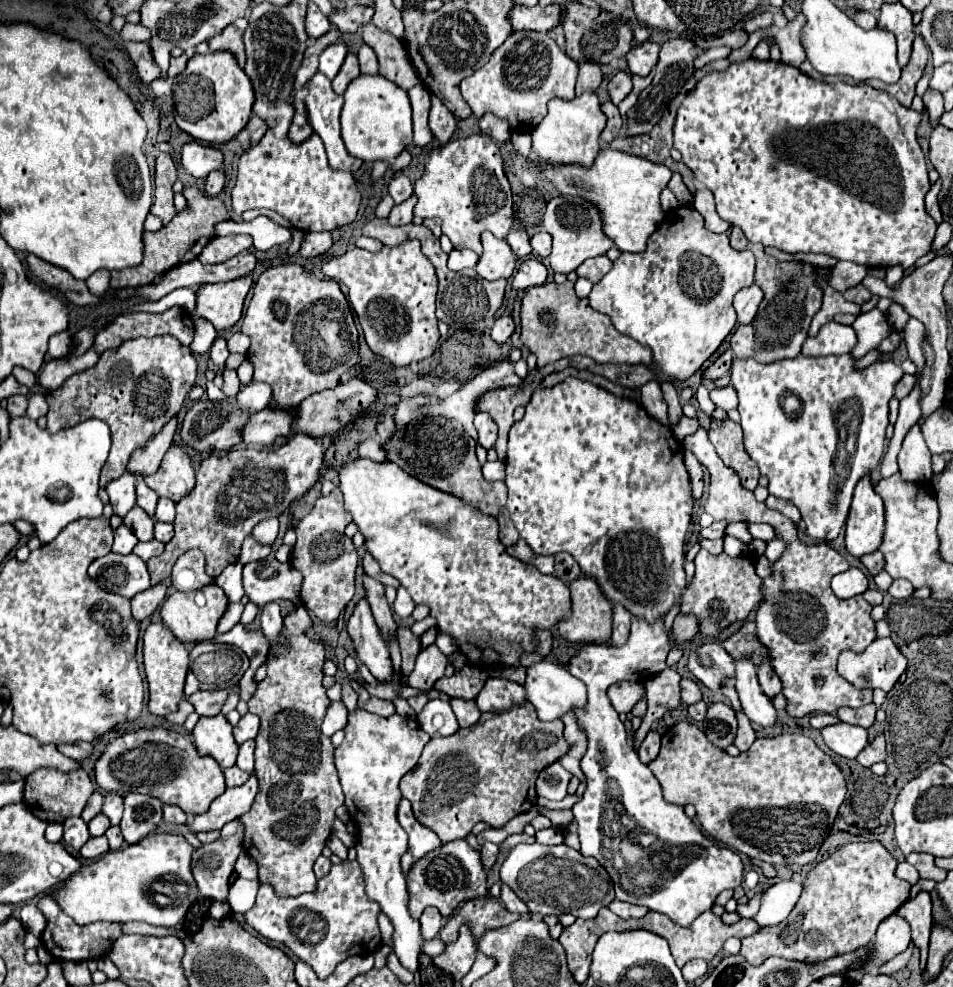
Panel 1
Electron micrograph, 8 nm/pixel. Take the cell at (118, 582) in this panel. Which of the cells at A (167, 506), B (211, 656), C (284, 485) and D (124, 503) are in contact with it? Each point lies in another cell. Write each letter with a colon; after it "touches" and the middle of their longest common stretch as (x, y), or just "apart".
A: apart
B: apart
C: touches (148, 573)
D: apart

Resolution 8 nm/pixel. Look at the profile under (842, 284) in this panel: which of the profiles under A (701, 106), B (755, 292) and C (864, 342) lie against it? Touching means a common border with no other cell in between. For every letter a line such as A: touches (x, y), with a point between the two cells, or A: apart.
A: touches (855, 263)
B: apart
C: apart

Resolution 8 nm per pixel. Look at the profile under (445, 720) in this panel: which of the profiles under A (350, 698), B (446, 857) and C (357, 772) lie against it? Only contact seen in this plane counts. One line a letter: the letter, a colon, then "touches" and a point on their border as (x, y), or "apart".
A: apart
B: apart
C: touches (422, 728)

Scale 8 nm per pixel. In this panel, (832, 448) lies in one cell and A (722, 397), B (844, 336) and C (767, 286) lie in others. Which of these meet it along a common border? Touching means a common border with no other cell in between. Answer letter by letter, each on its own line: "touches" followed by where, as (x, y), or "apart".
A: touches (737, 395)
B: touches (825, 355)
C: touches (744, 358)

